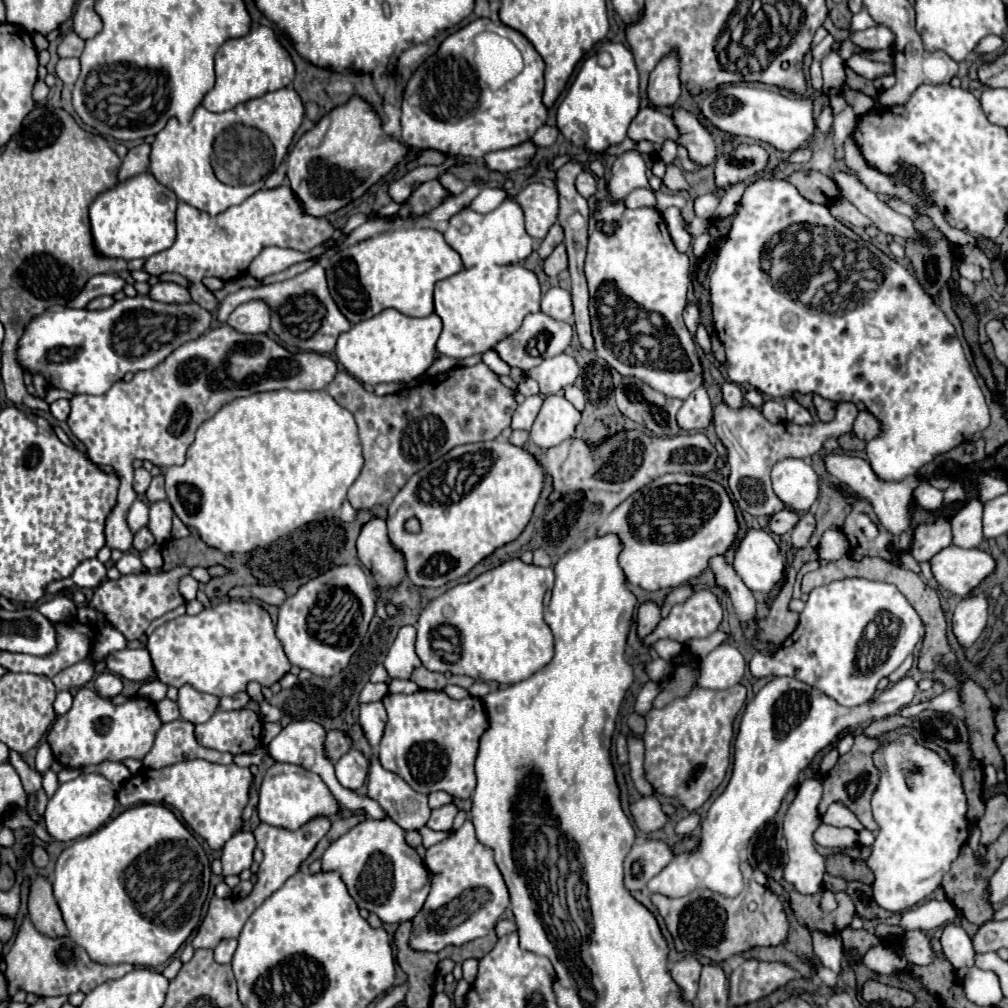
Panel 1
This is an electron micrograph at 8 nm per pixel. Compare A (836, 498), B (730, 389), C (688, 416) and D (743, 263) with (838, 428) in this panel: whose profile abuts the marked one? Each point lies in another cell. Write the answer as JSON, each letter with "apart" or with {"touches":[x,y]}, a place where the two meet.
{"A":"apart","B":{"touches":[732,407]},"C":{"touches":[712,417]},"D":{"touches":[847,401]}}

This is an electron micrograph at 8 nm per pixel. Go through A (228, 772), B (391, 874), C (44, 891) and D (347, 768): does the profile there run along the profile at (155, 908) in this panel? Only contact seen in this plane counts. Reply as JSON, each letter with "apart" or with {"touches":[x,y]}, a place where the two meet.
{"A":{"touches":[175,813]},"B":"apart","C":{"touches":[59,908]},"D":"apart"}

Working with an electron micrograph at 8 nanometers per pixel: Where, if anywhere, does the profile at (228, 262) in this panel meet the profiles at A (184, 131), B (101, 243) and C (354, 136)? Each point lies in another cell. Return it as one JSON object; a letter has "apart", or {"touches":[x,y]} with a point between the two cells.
{"A":{"touches":[204,211]},"B":{"touches":[175,236]},"C":{"touches":[302,203]}}

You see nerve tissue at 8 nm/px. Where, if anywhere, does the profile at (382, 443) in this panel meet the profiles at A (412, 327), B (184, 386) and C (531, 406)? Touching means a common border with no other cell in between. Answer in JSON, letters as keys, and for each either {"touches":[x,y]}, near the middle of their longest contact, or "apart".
{"A":{"touches":[353,376]},"B":{"touches":[333,378]},"C":{"touches":[512,417]}}

